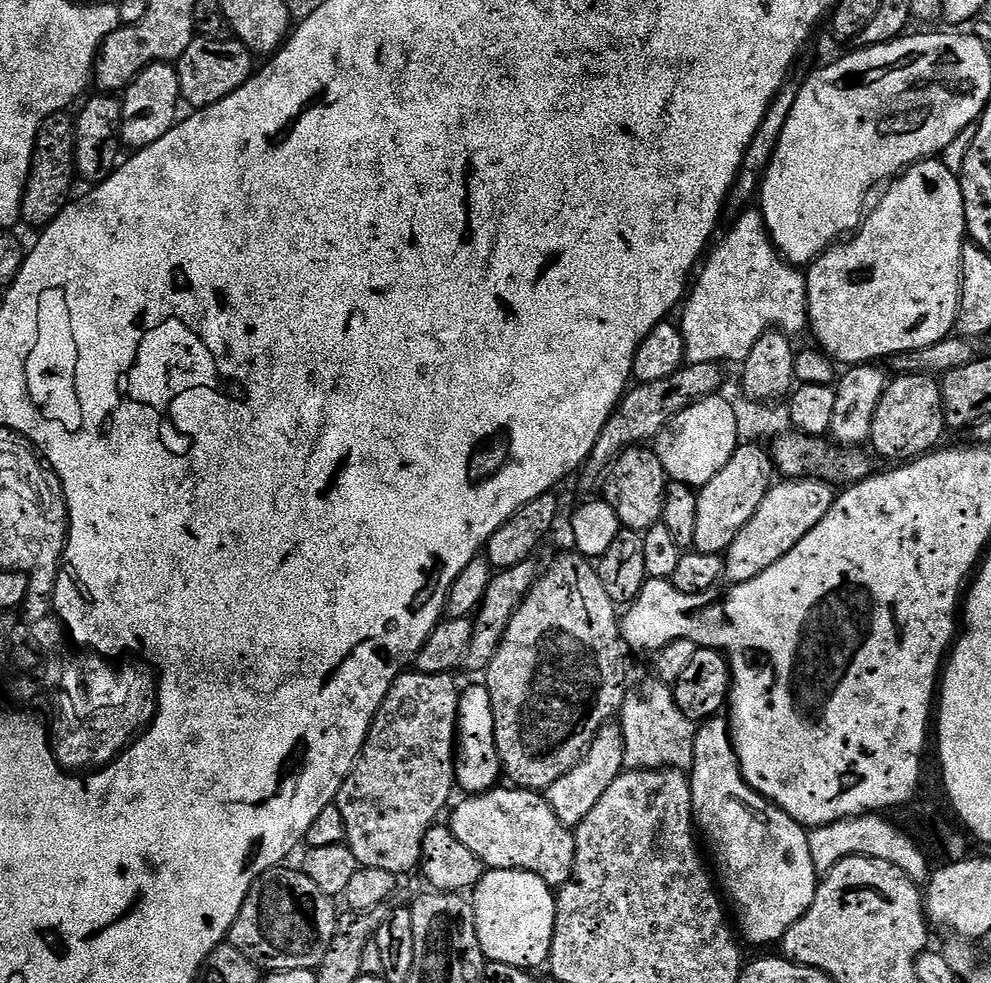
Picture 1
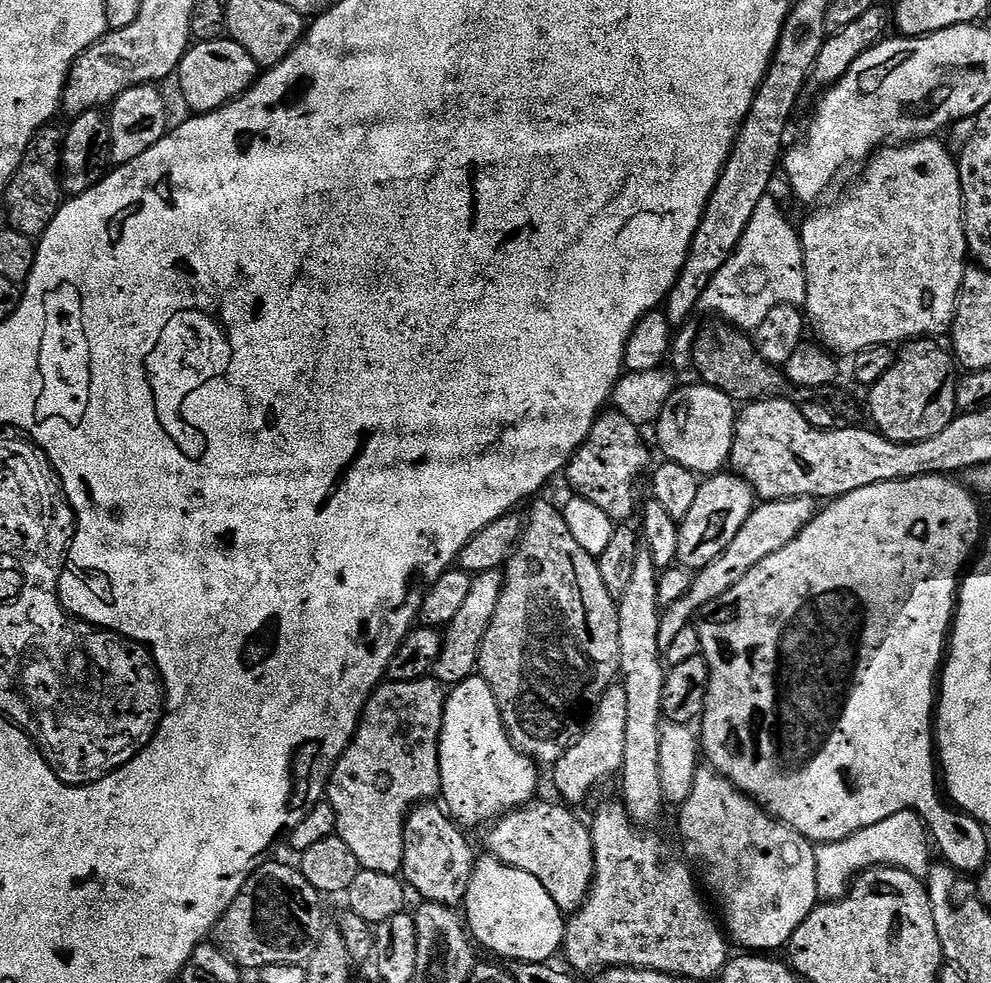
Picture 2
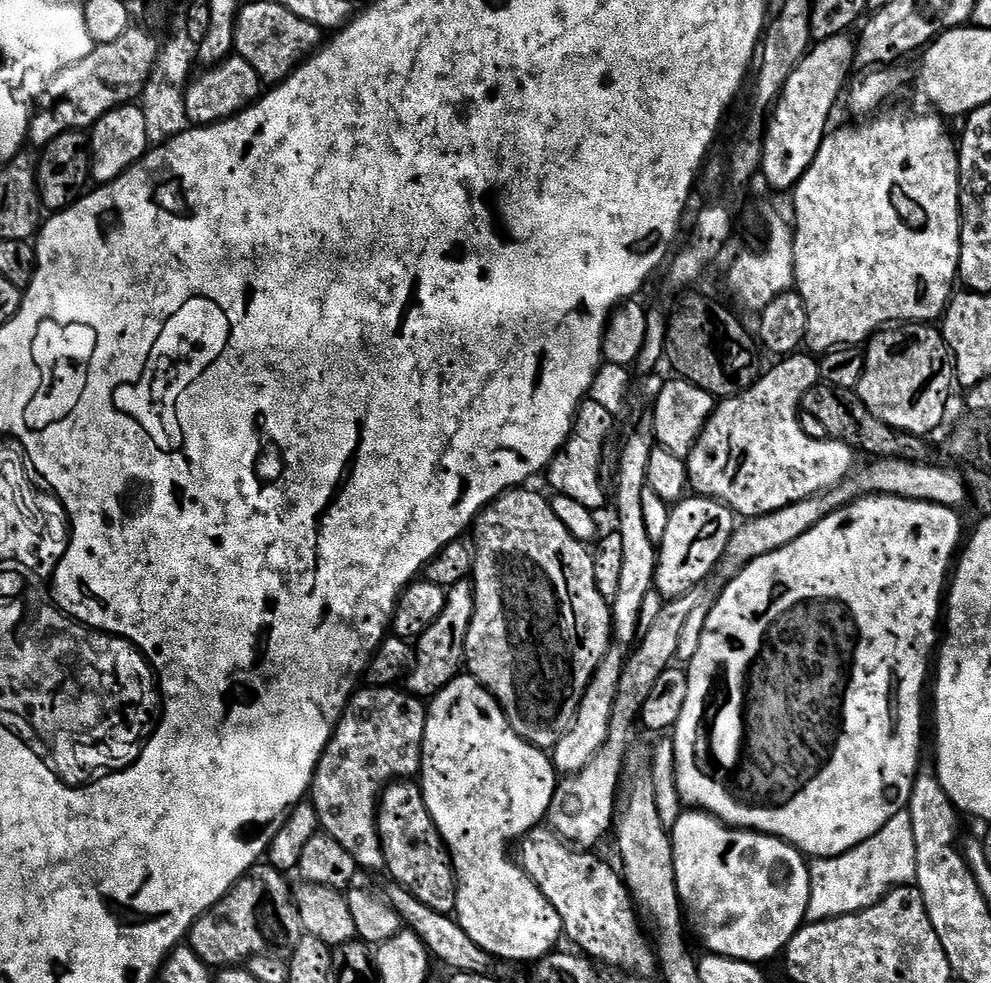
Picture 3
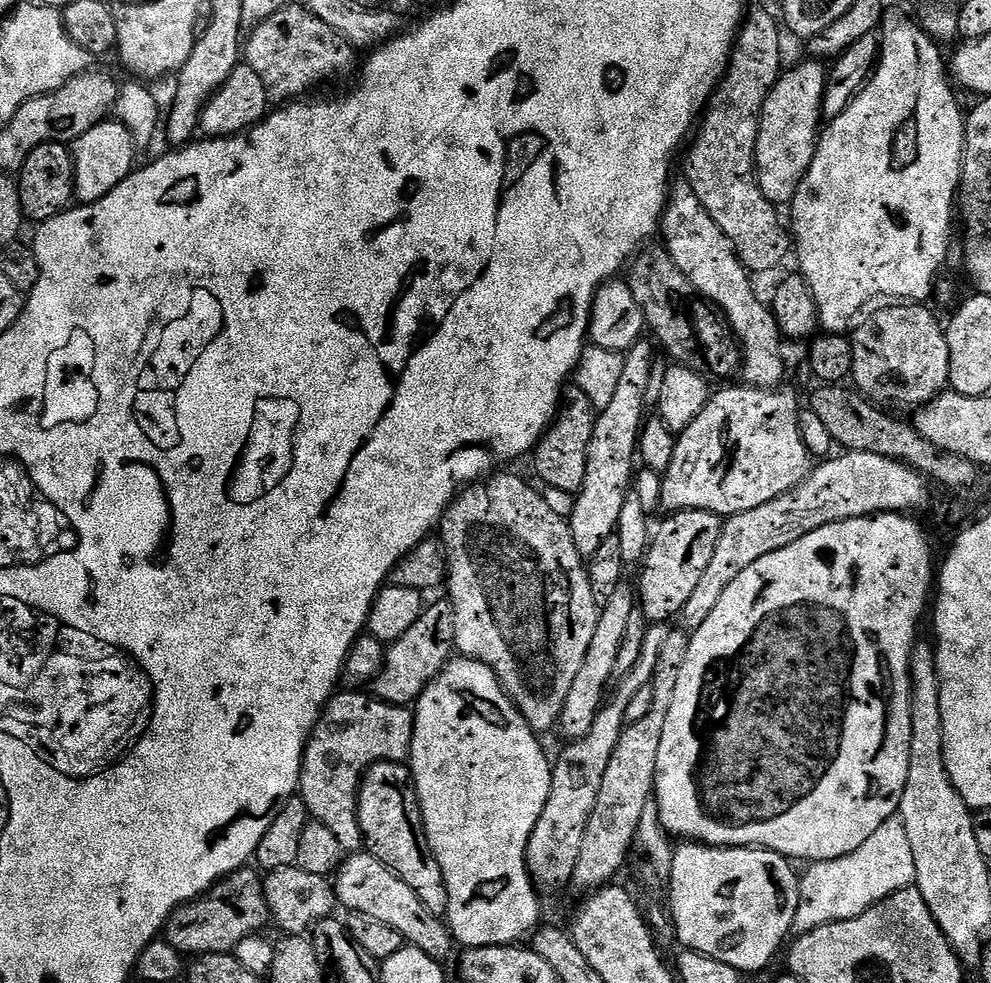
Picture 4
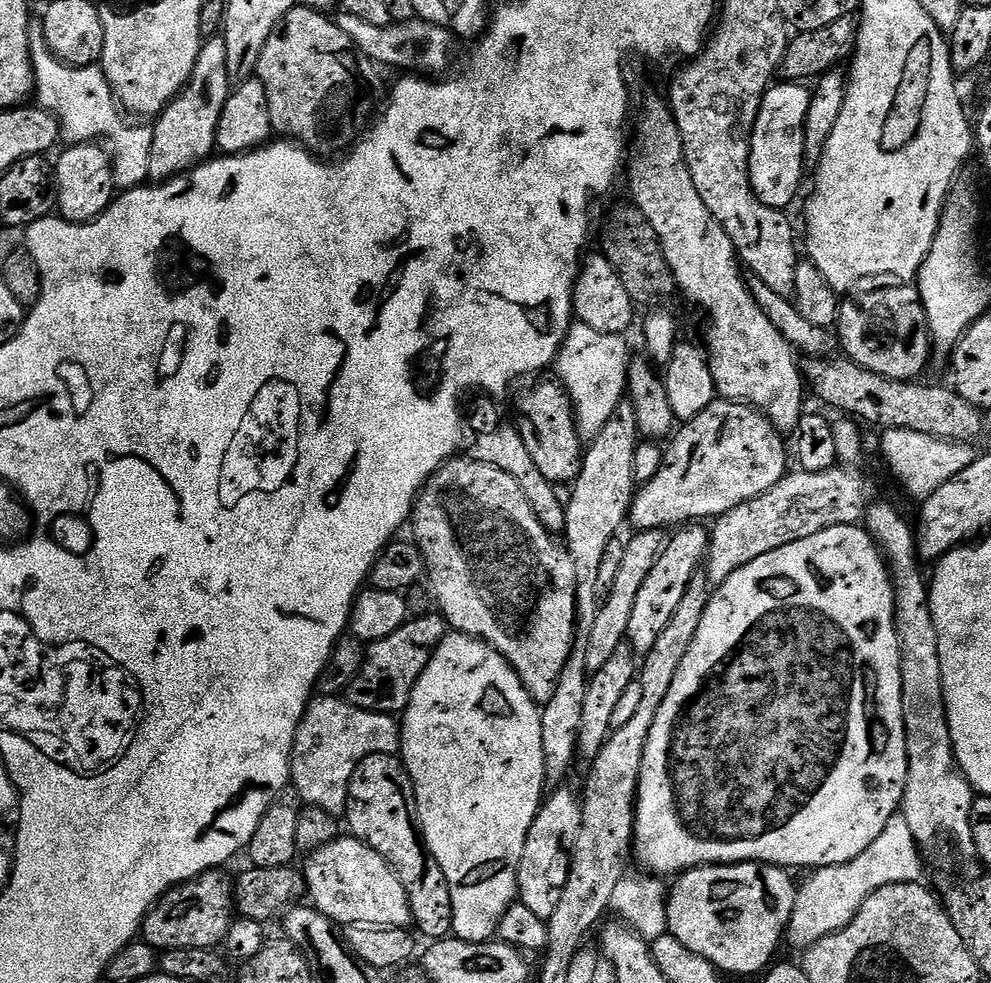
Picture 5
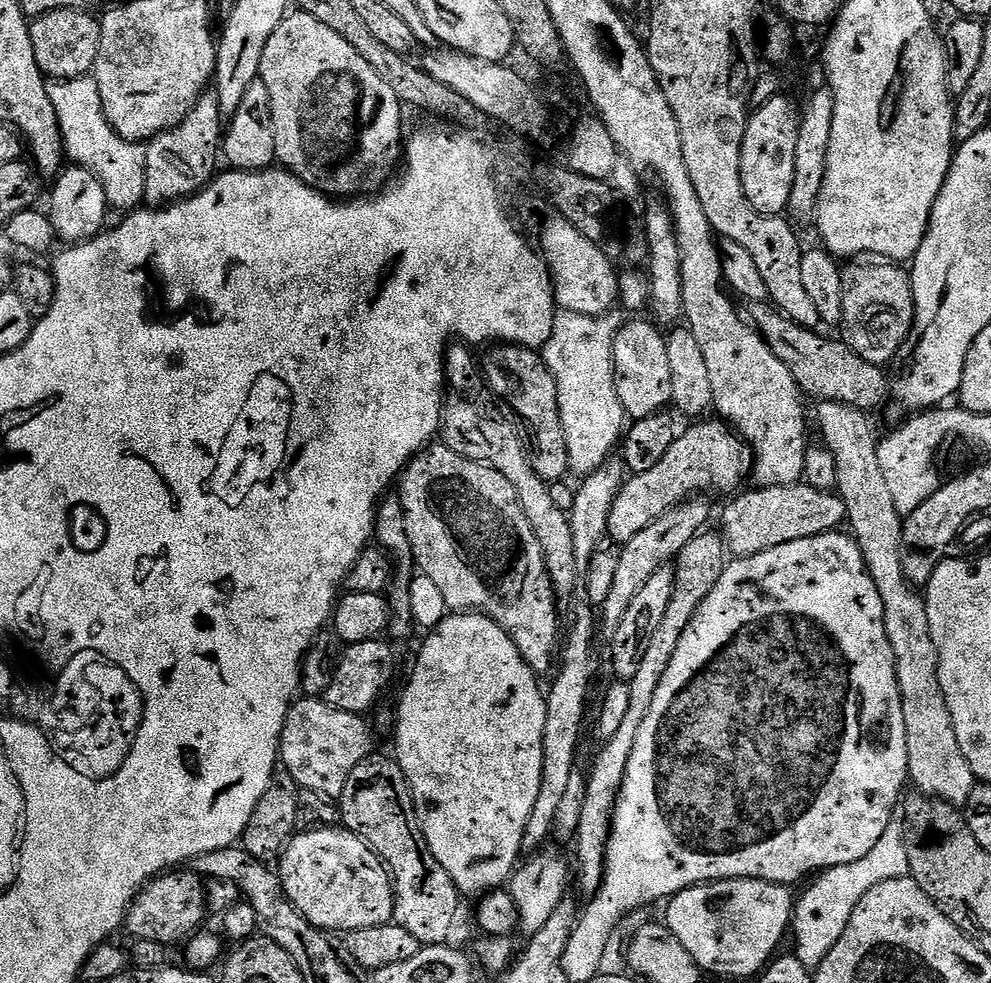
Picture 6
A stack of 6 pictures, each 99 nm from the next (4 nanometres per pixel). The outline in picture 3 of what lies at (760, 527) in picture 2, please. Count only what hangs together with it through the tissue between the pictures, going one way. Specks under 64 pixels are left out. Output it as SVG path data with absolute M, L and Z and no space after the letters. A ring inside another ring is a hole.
M691 591L685 596L677 596L674 600L661 603L660 613L649 622L636 653L628 661L623 661L620 688L613 703L608 736L604 744L586 766L565 775L557 783L556 793L546 813L547 823L552 831L565 841L588 850L593 847L591 844L599 842L600 835L607 830L608 819L616 808L616 787L620 784L620 770L624 766L624 755L628 752L632 723L637 723L641 708L656 680L676 660L678 642L682 638L682 626L686 626L686 618L690 618L690 610L694 610L697 599L697 593Z

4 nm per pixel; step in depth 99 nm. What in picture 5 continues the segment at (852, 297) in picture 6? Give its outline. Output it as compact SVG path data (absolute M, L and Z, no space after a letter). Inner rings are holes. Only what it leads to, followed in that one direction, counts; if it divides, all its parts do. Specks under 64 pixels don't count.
M892 286L896 288L880 288L877 292L868 292L861 300L845 299L840 306L840 315L834 325L839 335L843 355L853 360L858 366L870 370L874 374L882 374L882 378L891 380L919 381L920 376L928 368L928 359L933 359L932 336L928 333L926 310L920 301L919 291L912 286Z

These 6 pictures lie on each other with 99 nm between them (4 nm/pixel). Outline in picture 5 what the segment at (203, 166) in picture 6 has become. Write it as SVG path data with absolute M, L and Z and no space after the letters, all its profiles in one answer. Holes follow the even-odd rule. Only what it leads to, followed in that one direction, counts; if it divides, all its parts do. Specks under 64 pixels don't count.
M208 38L200 45L198 62L194 66L194 74L190 74L190 82L179 96L174 97L159 116L155 117L152 129L152 145L150 146L150 174L148 180L163 182L173 180L205 163L217 151L216 127L222 118L222 110L226 110L226 102L230 98L234 82L230 78L230 70L226 68L226 46L223 39Z

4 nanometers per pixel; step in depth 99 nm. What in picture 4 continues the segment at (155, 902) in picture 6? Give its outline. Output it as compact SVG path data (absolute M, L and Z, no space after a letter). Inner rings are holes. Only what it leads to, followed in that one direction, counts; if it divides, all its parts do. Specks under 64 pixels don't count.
M248 866L239 868L224 877L212 891L177 908L168 918L167 940L179 952L201 956L211 952L235 953L236 947L244 938L263 933L263 928L270 924L264 882L259 871L251 872L250 869Z

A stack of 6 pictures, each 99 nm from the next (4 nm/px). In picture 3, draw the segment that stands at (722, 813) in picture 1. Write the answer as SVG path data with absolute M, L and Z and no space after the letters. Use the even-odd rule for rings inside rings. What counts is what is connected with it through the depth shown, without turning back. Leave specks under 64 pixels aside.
M684 810L670 829L672 837L672 877L676 879L676 889L684 909L687 923L696 931L696 936L705 944L707 951L714 956L725 956L735 960L745 960L751 964L763 965L771 956L779 957L787 948L790 938L805 923L808 914L808 894L812 885L809 865L800 849L787 844L777 836L767 836L765 832L753 832L742 828L729 828L715 817L699 810Z

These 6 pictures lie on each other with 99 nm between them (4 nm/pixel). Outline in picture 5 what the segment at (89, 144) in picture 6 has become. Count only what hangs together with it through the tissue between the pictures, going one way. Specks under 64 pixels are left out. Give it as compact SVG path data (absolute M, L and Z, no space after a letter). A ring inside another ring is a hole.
M36 34L32 36L32 65L36 71L36 90L35 95L39 96L60 96L60 112L58 119L61 125L66 126L66 136L69 141L86 144L99 141L99 136L109 136L112 139L110 143L110 152L114 157L112 161L112 171L116 174L117 189L127 190L130 188L139 188L148 180L150 174L150 146L152 145L152 129L128 128L128 124L123 120L121 109L118 107L116 93L112 91L108 84L108 79L104 77L104 69L100 66L91 68L73 68L70 64L64 64L48 49L48 44L43 35Z

